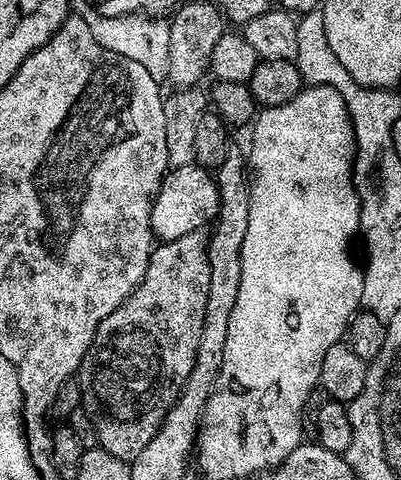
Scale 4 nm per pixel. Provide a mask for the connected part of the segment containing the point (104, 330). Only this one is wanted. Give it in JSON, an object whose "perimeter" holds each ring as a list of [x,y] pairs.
{"perimeter":[[[199,230],[184,234],[184,238],[167,240],[150,254],[148,270],[134,293],[100,326],[92,346],[76,373],[76,383],[82,392],[82,405],[92,418],[101,451],[114,456],[115,461],[131,462],[156,438],[172,405],[177,402],[185,380],[192,374],[197,346],[204,330],[205,306],[208,304],[210,264],[207,252],[208,236]]]}

